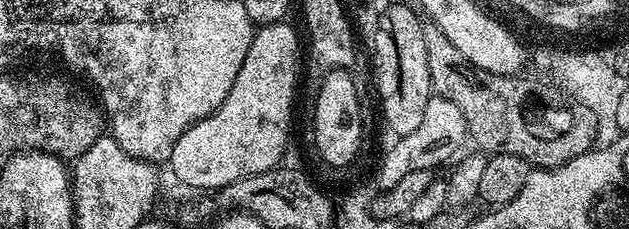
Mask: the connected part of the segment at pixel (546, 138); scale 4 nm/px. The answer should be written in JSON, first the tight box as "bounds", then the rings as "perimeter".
{"bounds":[424,25,598,169],"perimeter":[[[424,25],[425,52],[429,60],[429,76],[434,93],[440,98],[448,98],[457,108],[461,108],[461,116],[465,117],[468,137],[475,142],[480,151],[487,154],[509,154],[521,156],[532,166],[542,169],[555,169],[561,163],[584,154],[596,143],[598,118],[589,108],[574,104],[555,103],[531,78],[512,76],[510,74],[494,74],[479,70],[467,62],[449,44],[448,38],[436,26]]]}

